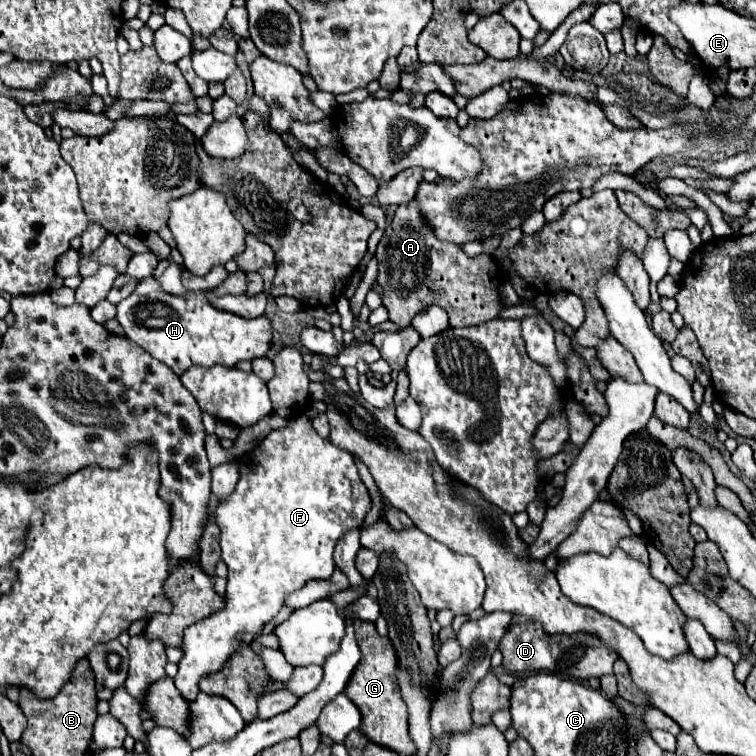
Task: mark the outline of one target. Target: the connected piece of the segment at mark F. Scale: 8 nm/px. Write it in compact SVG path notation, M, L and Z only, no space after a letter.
M307 416L289 420L285 428L273 430L257 448L241 456L239 482L235 492L217 506L215 518L221 528L223 562L229 568L225 608L213 616L189 626L183 634L183 658L179 660L179 672L175 686L181 696L193 702L199 694L199 678L219 672L225 662L241 648L243 642L253 642L261 628L271 622L285 604L285 596L299 590L311 580L329 578L335 570L333 550L341 534L351 528L359 528L371 510L369 492L359 476L355 460L349 452L323 440L311 426Z

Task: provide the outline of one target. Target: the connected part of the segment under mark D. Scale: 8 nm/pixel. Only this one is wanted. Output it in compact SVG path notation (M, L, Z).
M517 622L511 624L505 636L499 642L499 650L503 654L503 666L509 672L539 672L547 670L561 678L587 680L591 676L601 678L605 674L613 674L613 662L617 660L617 652L603 644L597 636L587 632L577 632L571 636L565 634L545 634L543 626L537 622Z

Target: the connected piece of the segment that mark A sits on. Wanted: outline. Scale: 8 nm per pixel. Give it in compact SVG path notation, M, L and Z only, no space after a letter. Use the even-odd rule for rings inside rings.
M417 200L397 208L393 222L385 228L377 246L375 258L379 262L377 284L383 288L383 306L389 320L399 328L407 328L413 316L431 304L441 306L449 314L449 324L453 328L487 322L497 318L504 308L495 284L495 280L504 280L504 274L497 268L496 260L487 254L469 258L461 252L461 246L437 240L433 230L425 226L425 220L417 210ZM489 275L498 276L495 279Z

